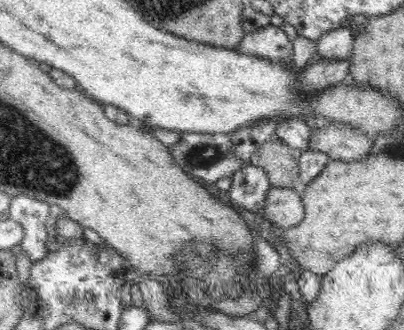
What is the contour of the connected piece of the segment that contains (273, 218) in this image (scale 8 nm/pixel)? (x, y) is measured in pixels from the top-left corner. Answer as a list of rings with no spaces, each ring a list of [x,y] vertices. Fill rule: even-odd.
[[[299,185],[292,188],[273,187],[266,194],[263,217],[273,224],[275,230],[296,227],[305,218],[305,206],[301,201],[301,190]]]

